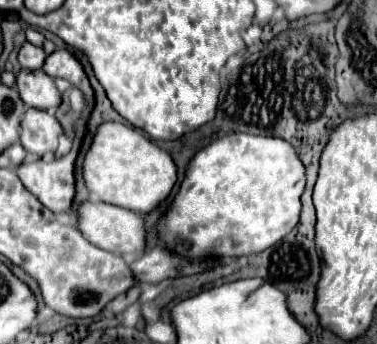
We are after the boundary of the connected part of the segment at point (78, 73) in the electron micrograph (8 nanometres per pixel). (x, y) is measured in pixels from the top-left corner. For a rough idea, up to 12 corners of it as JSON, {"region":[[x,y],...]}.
{"region":[[57,49],[43,65],[49,77],[63,77],[93,101],[93,87],[79,59]]}

